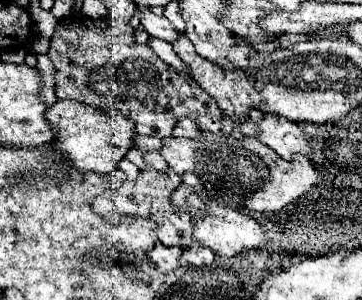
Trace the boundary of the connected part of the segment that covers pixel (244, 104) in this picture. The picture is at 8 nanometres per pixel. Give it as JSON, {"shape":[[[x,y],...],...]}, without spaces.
{"shape":[[[184,33],[180,35],[180,39],[178,39],[176,43],[172,43],[172,47],[174,47],[176,55],[190,67],[190,75],[198,81],[198,85],[200,85],[208,95],[212,95],[212,97],[216,99],[218,107],[232,119],[234,125],[244,125],[246,121],[250,121],[248,111],[250,111],[250,109],[256,109],[256,103],[262,101],[262,95],[258,95],[258,91],[254,89],[254,85],[250,85],[250,81],[248,81],[248,77],[246,77],[244,71],[240,71],[240,69],[236,69],[236,71],[224,71],[224,69],[220,69],[218,65],[214,65],[212,61],[202,59],[202,57],[194,51],[194,45],[190,43],[190,39],[188,39]]]}

